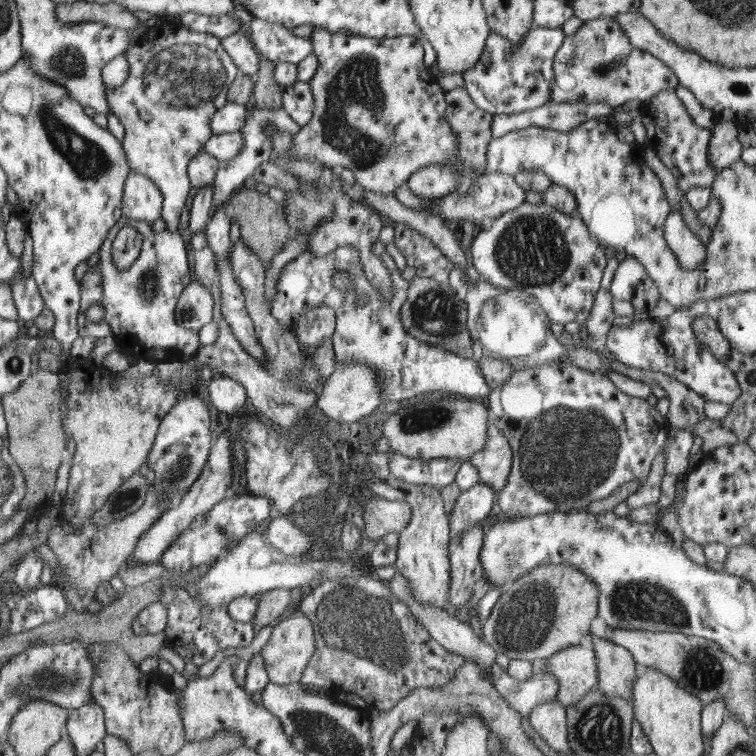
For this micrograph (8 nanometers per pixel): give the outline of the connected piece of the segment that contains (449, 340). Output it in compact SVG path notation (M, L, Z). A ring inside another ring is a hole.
M414 276L408 285L406 302L400 307L400 320L404 330L411 333L412 338L436 349L443 348L462 358L471 358L473 341L466 326L467 310L466 302L448 282L440 283L432 278Z

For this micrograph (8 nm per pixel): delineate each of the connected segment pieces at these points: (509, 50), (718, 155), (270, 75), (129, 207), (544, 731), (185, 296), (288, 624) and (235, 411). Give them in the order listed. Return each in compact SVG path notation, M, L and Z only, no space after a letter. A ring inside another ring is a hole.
M534 27L528 30L526 38L514 46L510 40L498 32L490 34L480 62L474 69L464 72L464 88L481 110L494 116L496 114L522 113L538 109L551 101L551 86L556 80L553 71L554 58L565 42L565 31L561 28Z
M722 121L712 127L707 160L716 172L719 173L741 159L743 148L737 140L738 132L739 129L728 121Z
M262 59L261 70L253 77L253 95L256 100L256 108L277 110L283 107L283 90L276 83L275 69L277 62Z
M130 171L124 188L124 217L152 224L161 218L164 195L153 179Z
M556 701L537 705L530 711L532 728L540 734L544 742L560 754L571 754L568 731L568 714L565 707Z
M194 280L181 294L177 304L177 320L188 330L200 330L213 321L214 298L204 284Z
M303 609L289 614L289 618L282 618L274 624L274 630L268 643L262 648L262 659L269 682L277 685L291 685L299 682L302 673L308 668L309 660L317 650L315 628L313 622L304 614Z
M215 374L206 384L210 402L223 414L225 418L241 414L244 402L248 400L246 390L240 382L224 374Z

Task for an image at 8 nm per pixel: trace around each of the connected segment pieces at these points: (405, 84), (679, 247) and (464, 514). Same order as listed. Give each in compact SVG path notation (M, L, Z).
M314 27L312 31L313 52L318 58L318 69L312 79L309 81L310 91L314 98L313 118L309 121L309 125L304 126L294 138L292 153L295 158L303 158L303 160L313 160L313 162L324 163L324 165L339 166L340 169L348 168L352 170L356 180L356 186L368 189L370 192L378 194L398 194L398 190L402 190L402 186L406 185L409 178L413 176L417 170L432 166L434 164L451 164L457 160L459 152L459 136L451 129L451 124L447 118L447 100L446 91L437 82L438 74L434 70L430 70L424 65L424 49L420 38L410 35L402 35L392 38L366 38L364 36L351 35L330 32L326 27Z
M670 211L664 225L666 244L678 258L683 268L696 270L706 260L706 248L698 235L691 232L682 214Z
M480 481L462 491L450 515L450 542L458 542L464 530L480 524L490 514L496 498L496 492Z

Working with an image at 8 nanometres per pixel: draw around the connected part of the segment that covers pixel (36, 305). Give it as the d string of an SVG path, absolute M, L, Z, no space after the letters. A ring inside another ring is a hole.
M24 278L12 284L14 302L17 303L18 316L22 320L32 320L42 312L45 303L35 278Z

